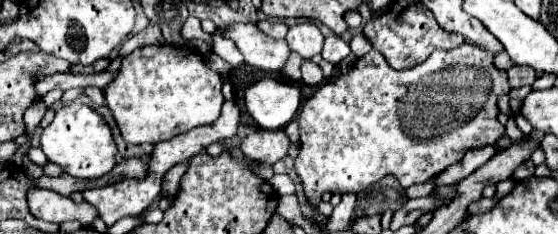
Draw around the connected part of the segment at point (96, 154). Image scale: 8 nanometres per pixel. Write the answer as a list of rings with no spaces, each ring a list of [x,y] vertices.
[[[71,103],[57,109],[51,125],[43,129],[41,149],[47,159],[61,165],[65,173],[81,179],[103,177],[117,165],[117,145],[113,141],[109,125],[95,109],[83,103]]]

